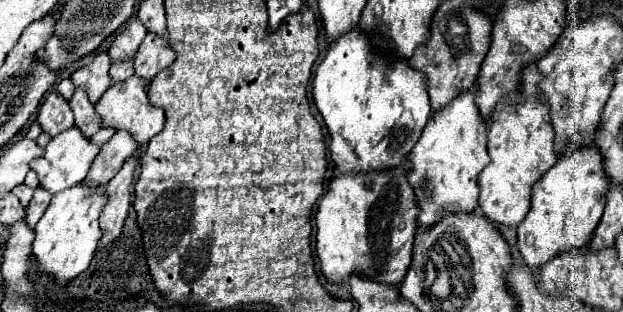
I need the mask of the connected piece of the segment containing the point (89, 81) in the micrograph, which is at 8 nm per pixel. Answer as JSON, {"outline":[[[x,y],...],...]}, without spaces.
{"outline":[[[101,51],[99,55],[95,55],[95,59],[89,65],[77,69],[71,75],[71,79],[73,79],[75,87],[79,87],[79,85],[87,87],[89,99],[93,103],[97,103],[99,97],[113,85],[113,79],[109,77],[109,67],[111,67],[111,57],[107,51]]]}

